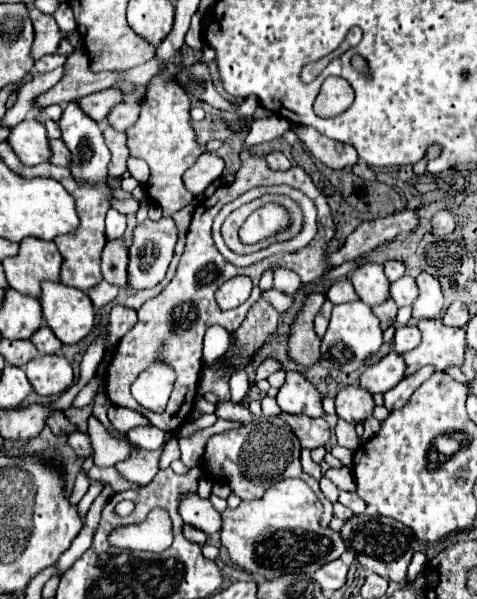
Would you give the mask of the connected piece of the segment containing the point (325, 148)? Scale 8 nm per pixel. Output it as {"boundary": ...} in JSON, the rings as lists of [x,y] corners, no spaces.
{"boundary":[[[296,124],[294,132],[304,142],[311,156],[332,170],[342,170],[342,168],[354,166],[358,162],[358,154],[350,144],[334,142],[312,126]]]}

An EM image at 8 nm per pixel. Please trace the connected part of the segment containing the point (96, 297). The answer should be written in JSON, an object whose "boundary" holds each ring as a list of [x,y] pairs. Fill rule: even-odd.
{"boundary":[[[100,282],[100,284],[96,284],[94,288],[90,288],[88,290],[88,296],[90,296],[90,300],[92,300],[92,304],[94,304],[94,308],[102,308],[104,304],[108,304],[108,302],[112,302],[116,296],[118,296],[118,286],[114,286],[114,284],[108,284],[108,282]]]}

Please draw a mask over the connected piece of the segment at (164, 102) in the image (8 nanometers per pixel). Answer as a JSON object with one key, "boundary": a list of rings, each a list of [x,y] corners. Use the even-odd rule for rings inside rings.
{"boundary":[[[164,70],[164,76],[156,76],[148,84],[140,118],[132,128],[126,130],[130,156],[142,158],[150,166],[152,178],[146,182],[146,194],[162,208],[164,216],[172,216],[194,200],[194,196],[184,188],[182,174],[198,160],[200,154],[204,154],[204,148],[196,142],[196,134],[190,122],[190,98],[168,74],[170,70]]]}

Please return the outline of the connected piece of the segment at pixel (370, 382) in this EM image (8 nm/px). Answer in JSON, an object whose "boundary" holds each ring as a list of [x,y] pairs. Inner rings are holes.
{"boundary":[[[394,350],[360,374],[360,386],[370,394],[384,394],[404,378],[404,360]]]}

